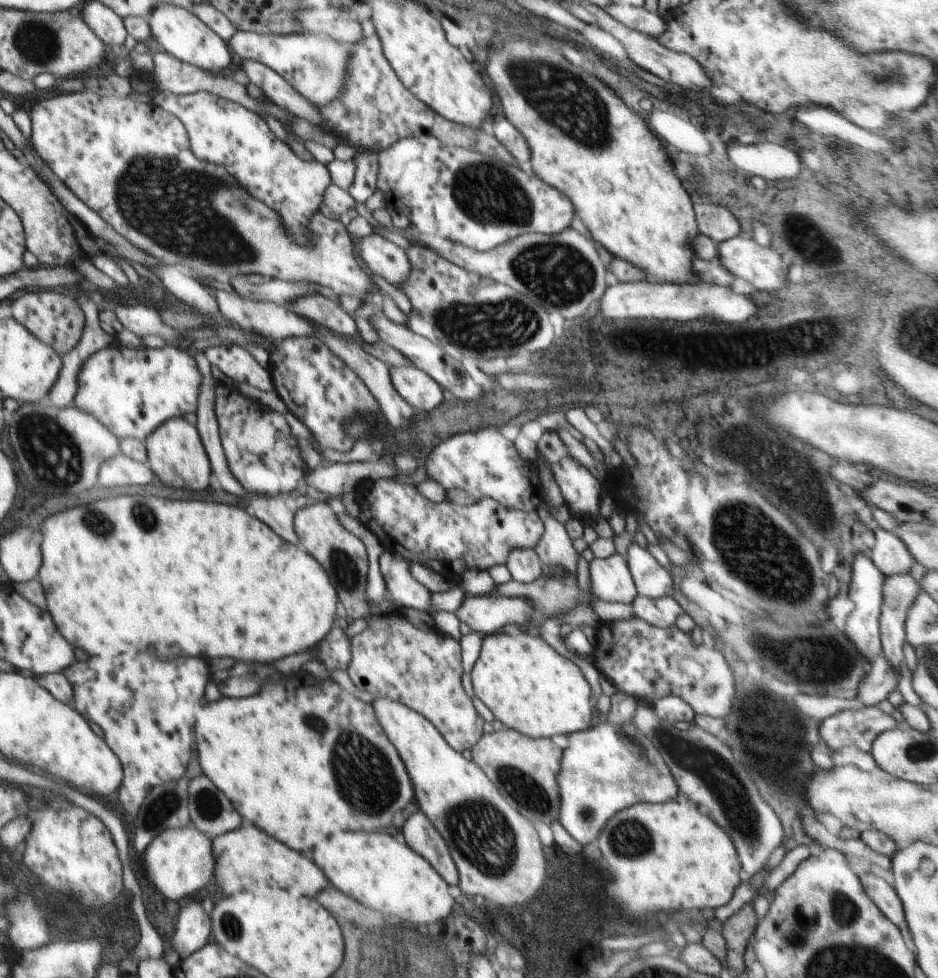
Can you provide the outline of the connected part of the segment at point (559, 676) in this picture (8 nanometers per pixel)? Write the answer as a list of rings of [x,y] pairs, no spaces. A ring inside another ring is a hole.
[[[524,631],[518,634],[488,634],[483,636],[481,652],[470,672],[475,696],[490,709],[495,723],[510,728],[530,738],[551,738],[554,735],[570,735],[590,729],[596,717],[595,706],[591,702],[592,690],[580,668],[560,656],[552,646],[540,636]]]

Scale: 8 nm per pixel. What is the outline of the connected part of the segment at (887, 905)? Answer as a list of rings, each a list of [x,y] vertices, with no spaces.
[[[866,874],[859,877],[860,883],[864,888],[868,897],[878,906],[886,919],[890,920],[894,926],[901,931],[902,937],[908,944],[908,949],[916,953],[915,945],[913,944],[912,934],[910,933],[904,910],[900,898],[895,892],[895,888],[890,886],[886,880],[877,875]]]

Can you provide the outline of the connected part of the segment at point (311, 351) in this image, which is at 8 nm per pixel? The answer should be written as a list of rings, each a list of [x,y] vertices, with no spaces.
[[[314,337],[284,338],[276,344],[274,354],[270,354],[269,363],[269,372],[276,393],[284,401],[288,411],[306,424],[320,447],[341,451],[342,454],[350,451],[355,445],[354,438],[350,438],[350,434],[343,433],[342,422],[346,422],[346,418],[358,418],[360,414],[367,416],[371,411],[376,413],[376,408],[378,408],[370,390],[364,386],[364,382],[336,354],[332,354],[332,350],[324,342]]]

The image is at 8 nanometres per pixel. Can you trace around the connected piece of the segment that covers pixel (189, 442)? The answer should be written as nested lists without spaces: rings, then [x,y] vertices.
[[[183,417],[166,420],[146,438],[145,448],[153,474],[166,486],[198,491],[213,485],[211,465],[198,430]]]

